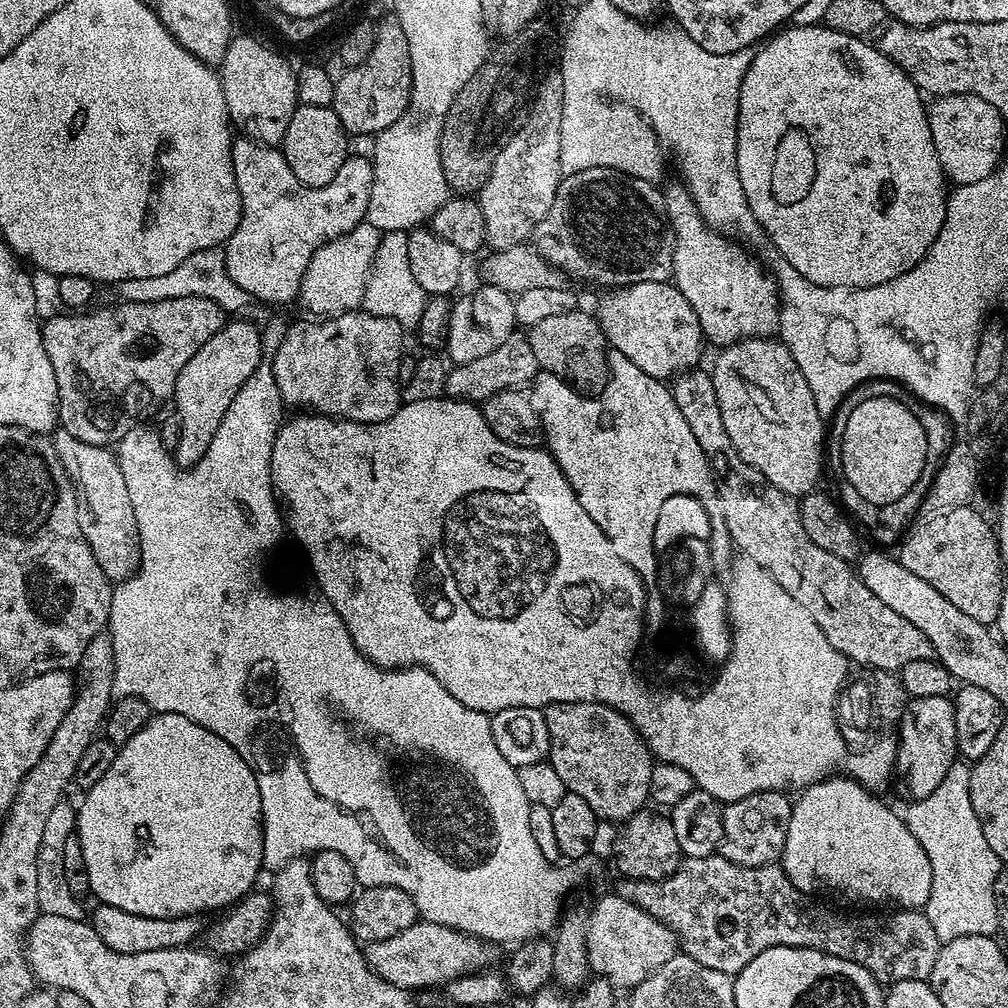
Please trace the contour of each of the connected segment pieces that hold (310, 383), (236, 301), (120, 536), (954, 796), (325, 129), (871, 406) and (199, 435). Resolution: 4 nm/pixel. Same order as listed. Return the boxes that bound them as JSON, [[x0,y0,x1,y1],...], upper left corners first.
[[271,310,402,424],[114,248,250,312],[55,430,138,581],[906,762,1002,943],[282,104,349,188],[840,396,927,506],[174,320,262,469]]

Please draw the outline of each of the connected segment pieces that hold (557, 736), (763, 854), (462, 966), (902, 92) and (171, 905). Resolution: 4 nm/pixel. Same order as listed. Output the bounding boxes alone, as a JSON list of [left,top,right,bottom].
[[543,702,654,822],[719,792,793,868],[366,922,497,990],[736,26,946,289],[75,712,264,918]]

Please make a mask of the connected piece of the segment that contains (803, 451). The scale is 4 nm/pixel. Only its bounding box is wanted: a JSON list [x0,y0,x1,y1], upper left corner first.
[710,338,825,498]

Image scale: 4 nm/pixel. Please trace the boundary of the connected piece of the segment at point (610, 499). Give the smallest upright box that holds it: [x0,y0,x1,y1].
[530,350,708,548]

